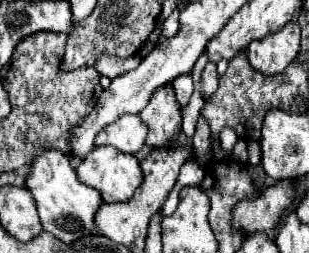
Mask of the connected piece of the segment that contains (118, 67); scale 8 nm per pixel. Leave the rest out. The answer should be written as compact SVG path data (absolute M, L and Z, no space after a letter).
M105 55L105 57L99 57L95 69L97 69L99 75L115 79L117 75L123 75L125 71L133 71L139 63L141 63L139 55L133 55L133 57L127 57L127 59L117 59L117 57Z

